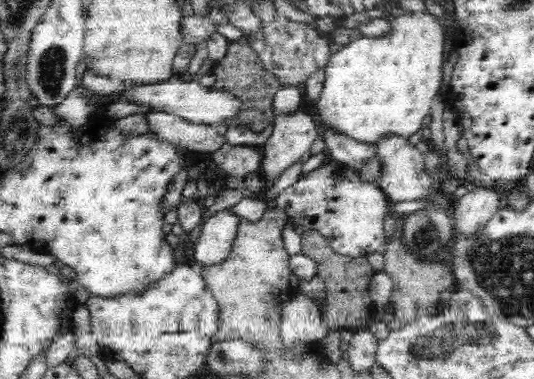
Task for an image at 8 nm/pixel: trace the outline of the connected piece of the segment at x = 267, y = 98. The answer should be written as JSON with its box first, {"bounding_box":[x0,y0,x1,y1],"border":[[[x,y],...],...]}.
{"bounding_box":[210,40,282,133],"border":[[[237,40],[229,42],[225,56],[212,62],[210,73],[215,77],[215,82],[210,88],[233,93],[233,97],[241,102],[240,112],[233,119],[223,122],[227,128],[240,126],[259,133],[274,122],[272,99],[282,84],[273,73],[264,69],[261,59],[251,47],[243,46]]]}

